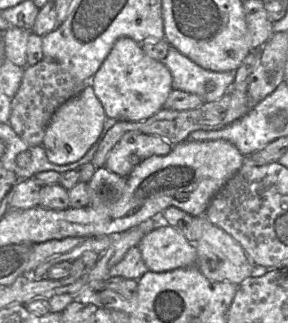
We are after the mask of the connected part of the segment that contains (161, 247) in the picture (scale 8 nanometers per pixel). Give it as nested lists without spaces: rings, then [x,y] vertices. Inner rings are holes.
[[[160,223],[138,243],[143,261],[152,272],[196,265],[197,250],[176,228]]]

